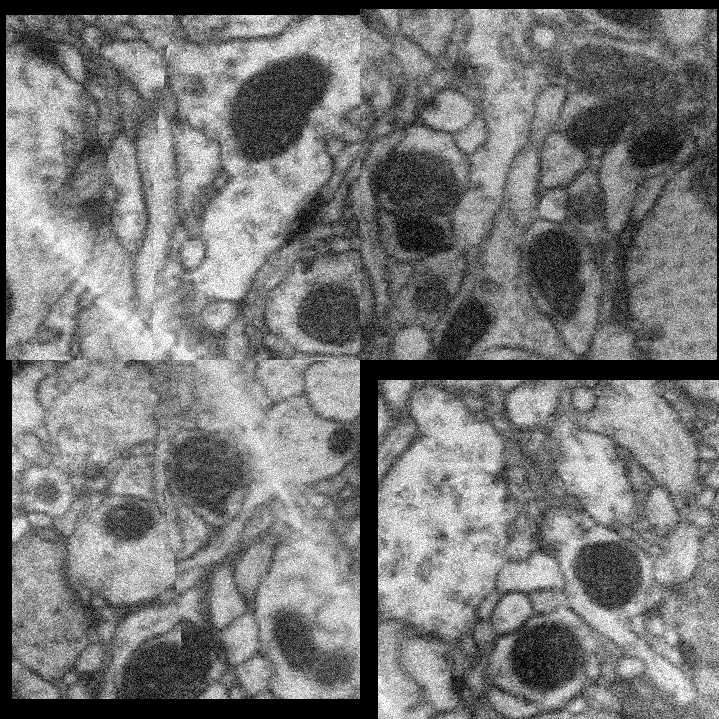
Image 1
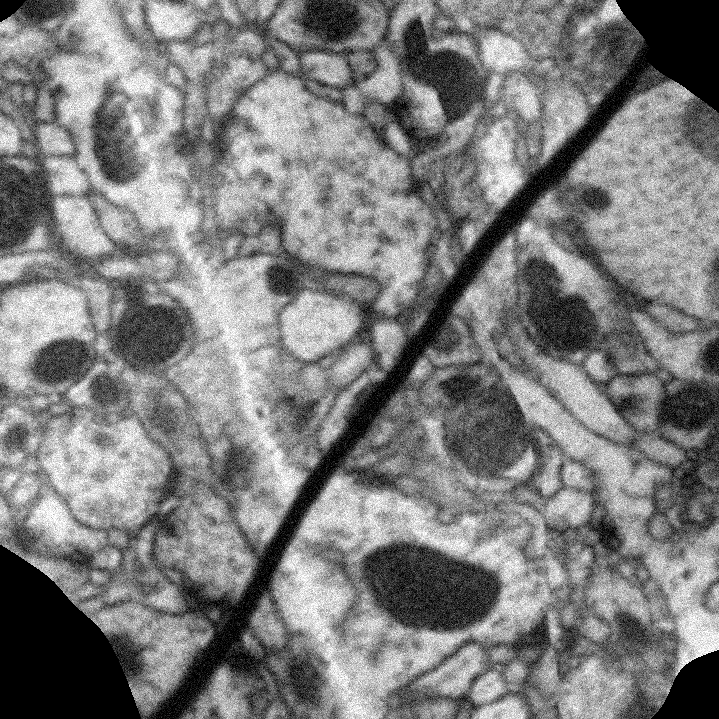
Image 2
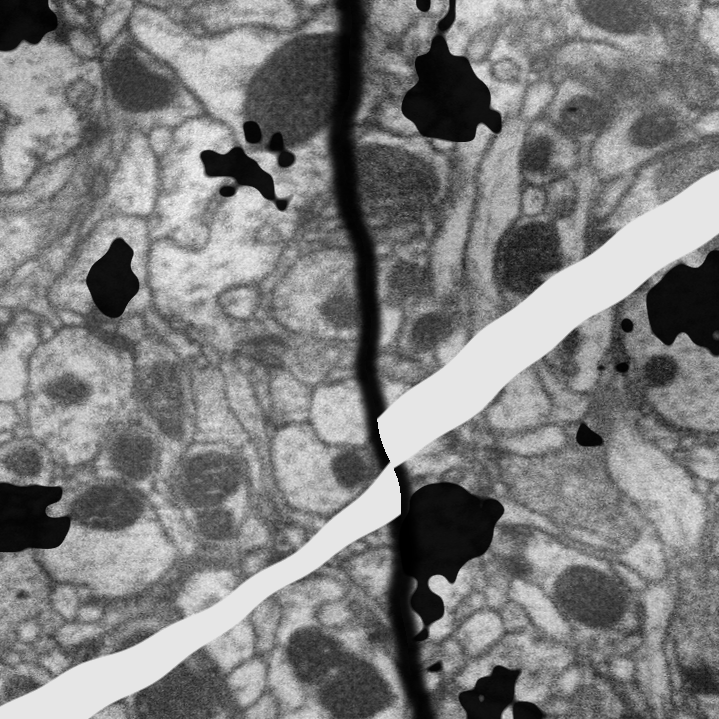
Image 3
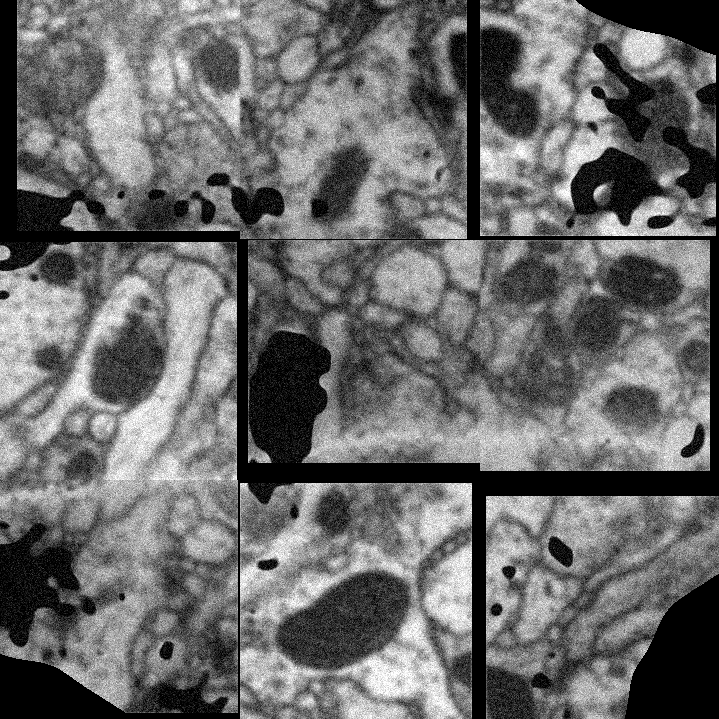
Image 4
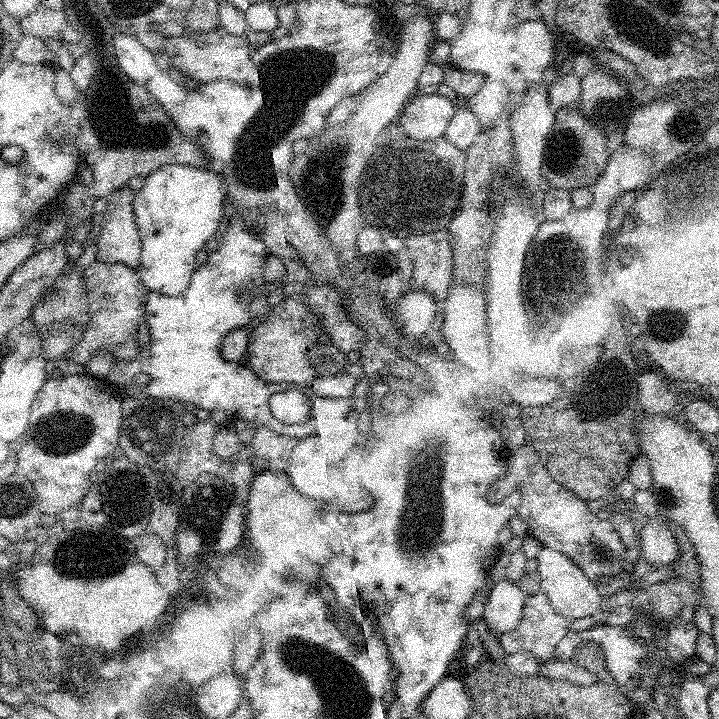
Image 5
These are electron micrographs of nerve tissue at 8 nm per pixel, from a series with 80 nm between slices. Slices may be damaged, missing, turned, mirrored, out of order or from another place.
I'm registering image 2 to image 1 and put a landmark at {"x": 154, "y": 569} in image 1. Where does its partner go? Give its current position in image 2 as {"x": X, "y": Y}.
{"x": 58, "y": 308}

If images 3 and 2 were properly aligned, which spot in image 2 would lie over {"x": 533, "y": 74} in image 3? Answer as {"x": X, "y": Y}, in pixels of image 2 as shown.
{"x": 683, "y": 475}

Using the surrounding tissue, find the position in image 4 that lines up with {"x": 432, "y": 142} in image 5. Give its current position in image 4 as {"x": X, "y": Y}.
{"x": 216, "y": 517}

